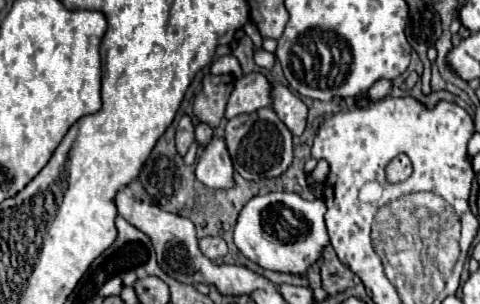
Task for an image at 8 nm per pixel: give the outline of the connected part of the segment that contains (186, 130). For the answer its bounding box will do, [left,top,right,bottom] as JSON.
[176,115,194,157]

